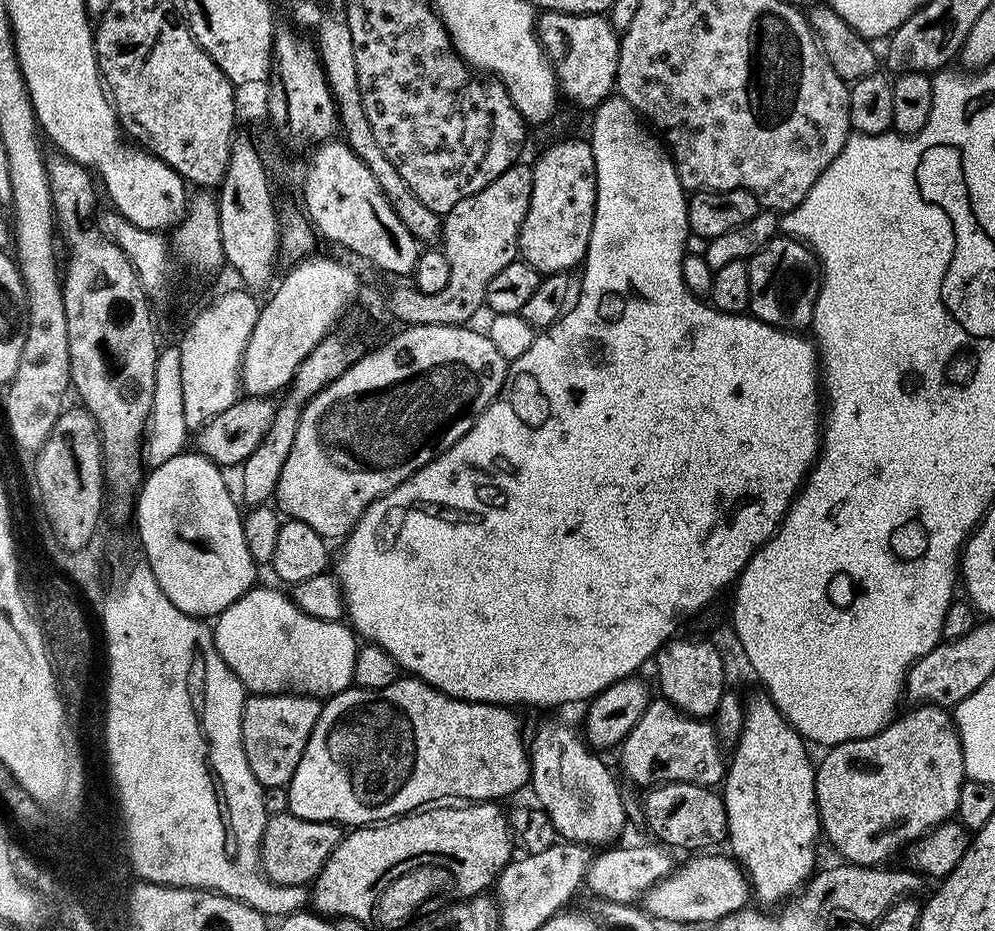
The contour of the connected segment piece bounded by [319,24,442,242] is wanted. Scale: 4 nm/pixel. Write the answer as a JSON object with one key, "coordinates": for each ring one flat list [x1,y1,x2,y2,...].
{"coordinates":[[324,24,324,52,319,58,321,63,328,60,328,69,324,71,324,76,328,80,332,96,336,100,336,110,340,113,339,131,342,133,342,140,346,144,352,140,348,145,349,150,353,154,364,152,364,156,368,156,368,160,372,160,372,168,376,168,376,172,380,172,380,177,376,179,380,193,390,202,394,214,398,214,398,218,406,226,406,230,410,230,410,234,421,242,439,241,442,236,441,213,422,206,422,202,418,202,418,198,410,190,410,186,406,186,402,182,402,176,398,174,398,170,394,170,392,163,382,154,378,142,374,142,374,130,370,130,370,122,366,122,366,110,360,112,360,107,364,104,356,104,356,100,364,100,364,95,356,96,356,91,360,87,358,86,358,74,352,76,354,48,350,42,350,32,344,32,344,28,340,28,340,24]]}

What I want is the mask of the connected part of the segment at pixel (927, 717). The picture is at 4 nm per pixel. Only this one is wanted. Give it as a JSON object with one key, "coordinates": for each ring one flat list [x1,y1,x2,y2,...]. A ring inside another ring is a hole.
{"coordinates":[[929,702,912,707,916,708,910,709,905,716,897,715,873,736,831,745,826,758,822,758,816,768,818,816,824,819,825,830,840,847,845,861,875,865,876,856,882,855,895,840,911,841,955,813,958,790,966,777,960,733,956,730,953,713,947,707]]}

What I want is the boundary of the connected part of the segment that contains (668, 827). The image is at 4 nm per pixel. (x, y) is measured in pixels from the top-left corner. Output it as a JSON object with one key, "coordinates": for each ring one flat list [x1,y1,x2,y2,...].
{"coordinates":[[666,782,655,787,644,800,644,816,652,832,665,845,708,850,711,844,724,844,728,838,728,815,724,797,711,787,691,782]]}

